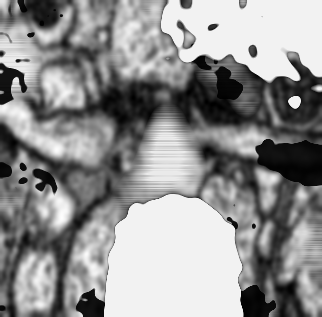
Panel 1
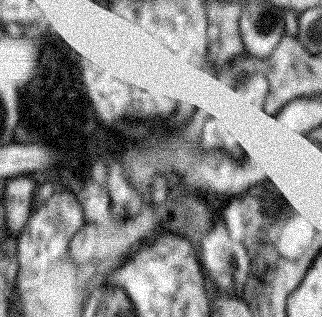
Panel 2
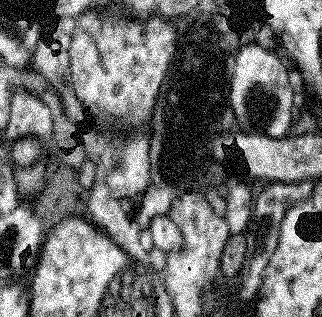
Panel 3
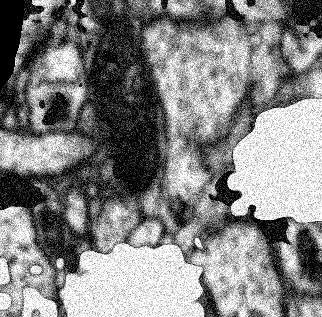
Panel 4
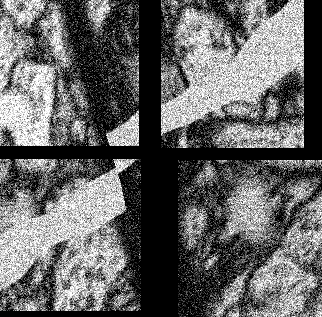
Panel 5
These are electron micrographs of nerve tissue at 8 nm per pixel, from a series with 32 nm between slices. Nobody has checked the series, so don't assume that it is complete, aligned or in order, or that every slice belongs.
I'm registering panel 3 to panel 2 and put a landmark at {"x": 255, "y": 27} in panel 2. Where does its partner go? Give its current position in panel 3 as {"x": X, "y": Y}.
{"x": 20, "y": 34}

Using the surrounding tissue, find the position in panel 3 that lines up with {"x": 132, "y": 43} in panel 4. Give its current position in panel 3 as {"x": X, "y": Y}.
{"x": 187, "y": 43}

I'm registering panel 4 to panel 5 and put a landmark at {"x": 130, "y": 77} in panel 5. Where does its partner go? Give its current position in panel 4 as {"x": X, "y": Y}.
{"x": 131, "y": 116}

